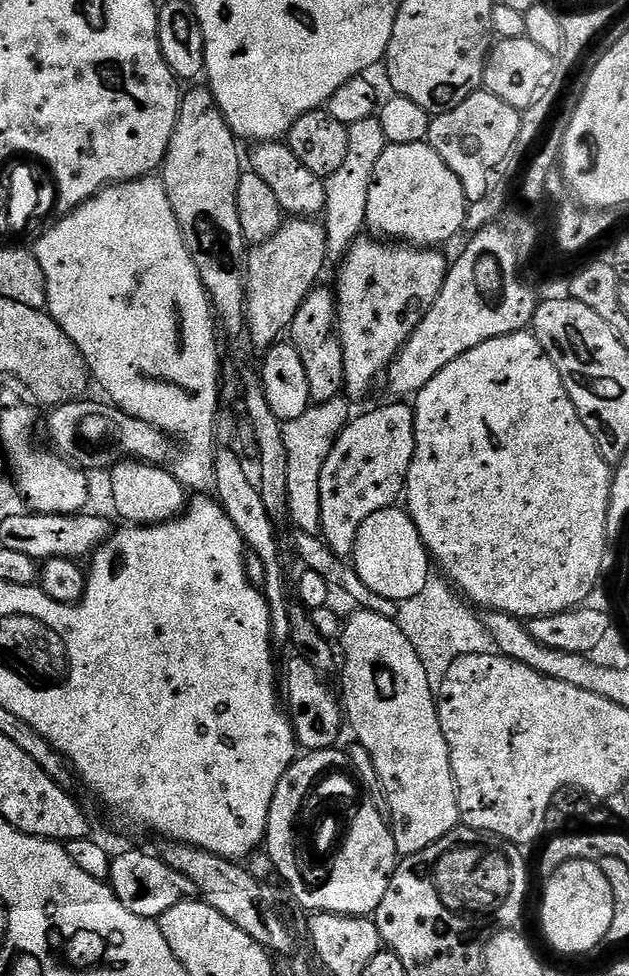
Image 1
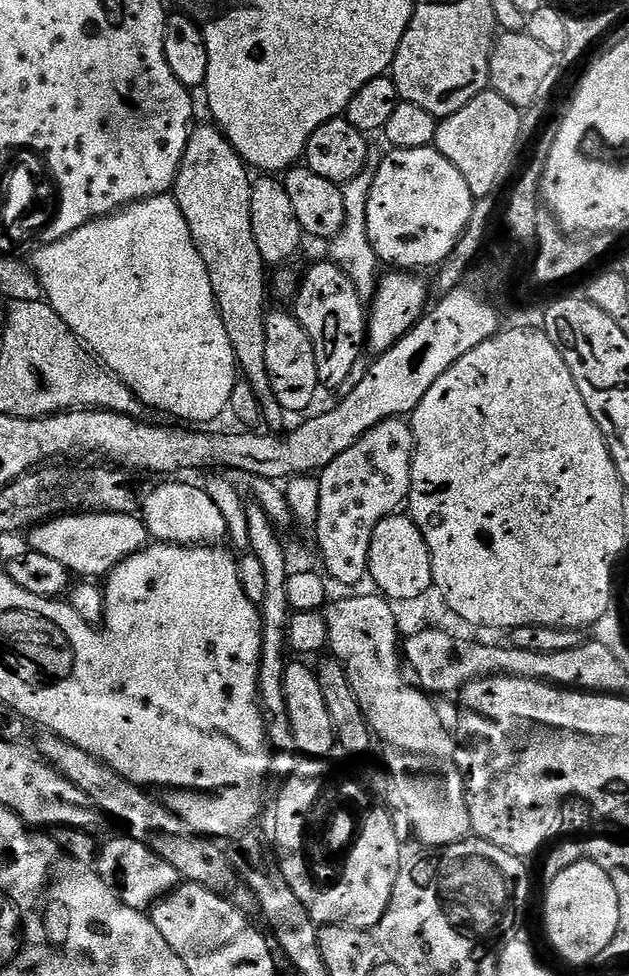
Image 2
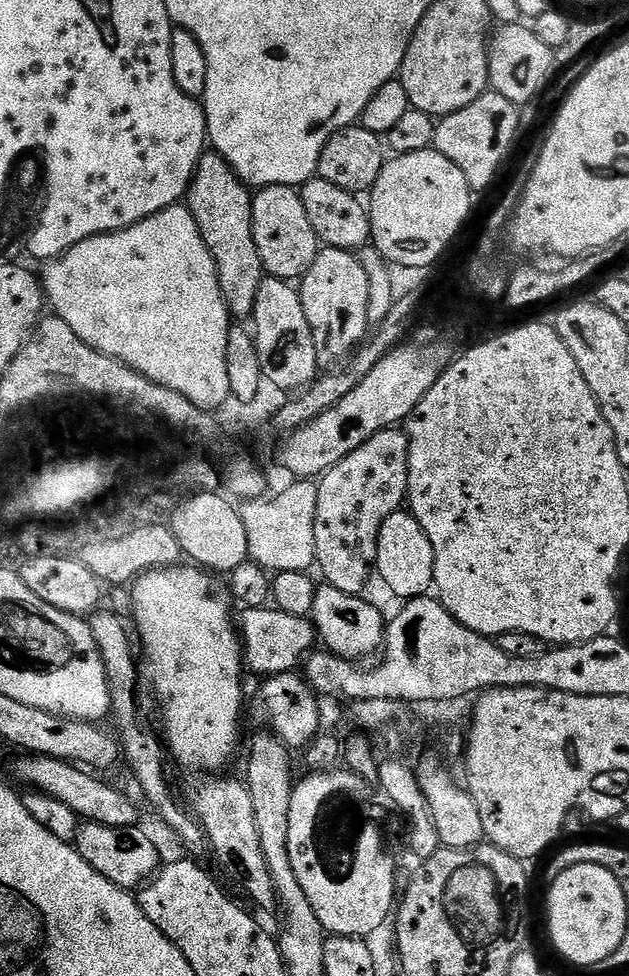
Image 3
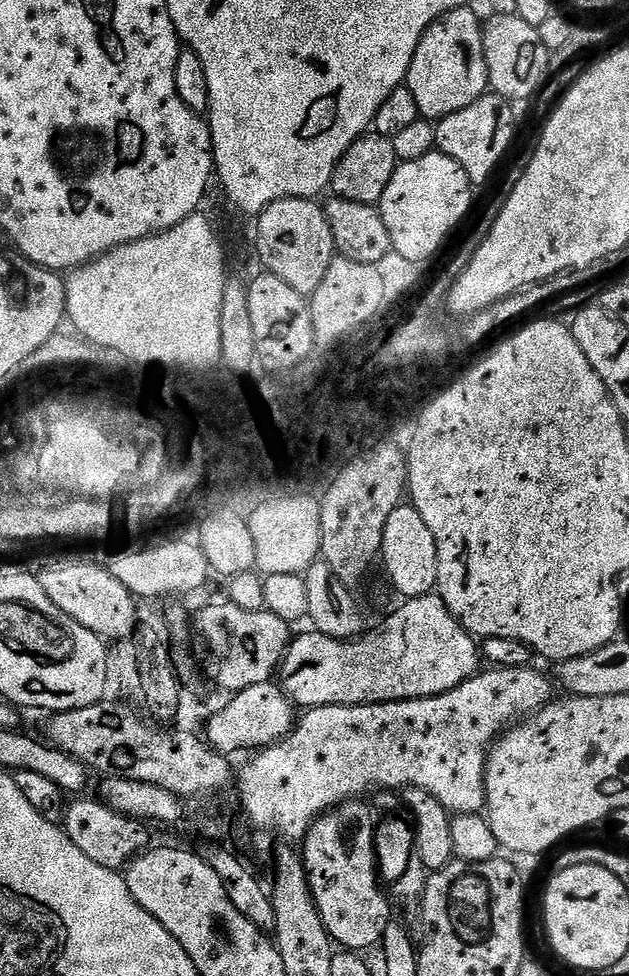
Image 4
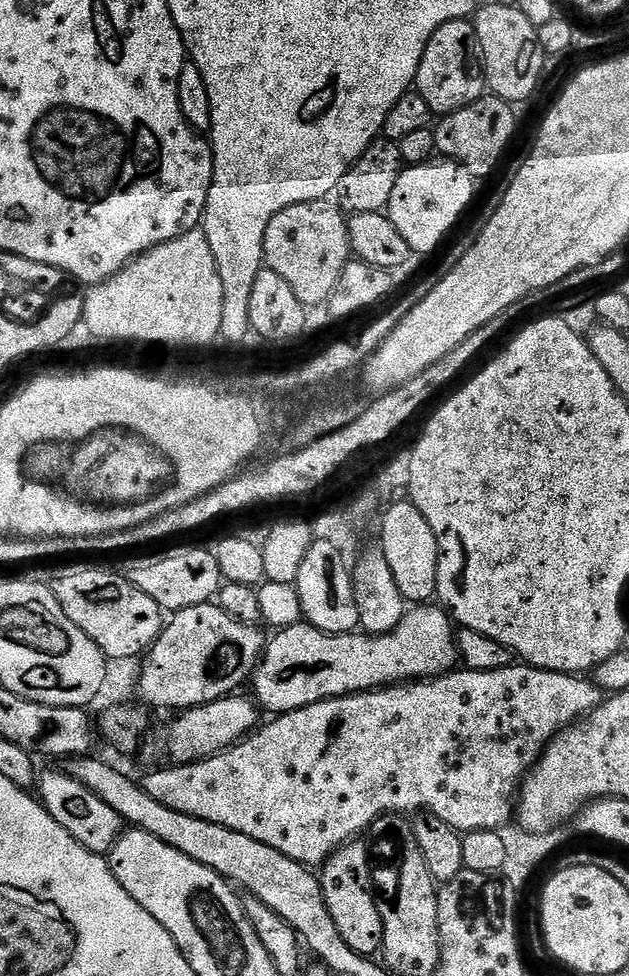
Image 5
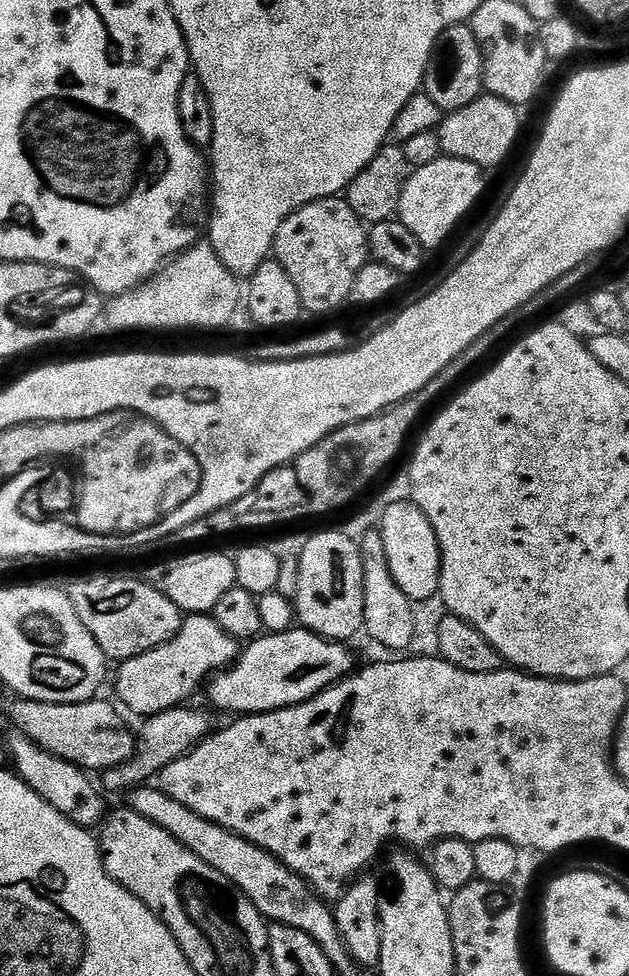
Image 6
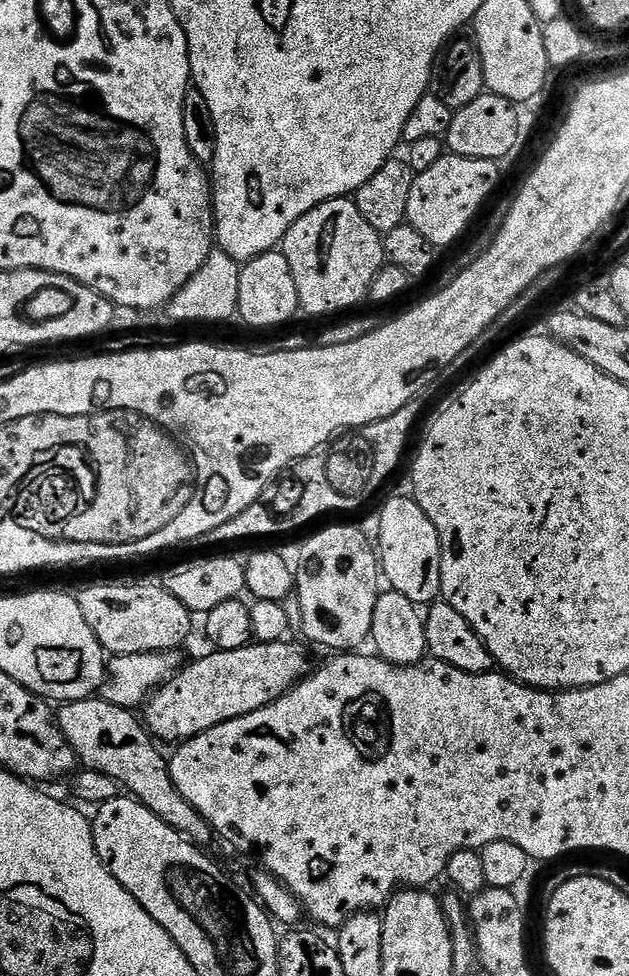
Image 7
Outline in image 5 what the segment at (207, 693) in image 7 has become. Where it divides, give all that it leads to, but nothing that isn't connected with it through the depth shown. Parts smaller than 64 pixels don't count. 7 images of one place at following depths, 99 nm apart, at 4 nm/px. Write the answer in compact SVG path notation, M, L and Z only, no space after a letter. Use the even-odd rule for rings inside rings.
M432 606L409 607L402 622L381 636L323 632L307 622L281 628L267 641L260 665L252 673L251 695L265 713L283 714L339 696L444 676L458 664L454 621L443 607L428 607Z

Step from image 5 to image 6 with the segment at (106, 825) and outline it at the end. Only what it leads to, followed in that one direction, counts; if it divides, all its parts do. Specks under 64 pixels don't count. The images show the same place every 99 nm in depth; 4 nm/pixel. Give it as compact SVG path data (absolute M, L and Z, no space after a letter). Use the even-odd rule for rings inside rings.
M13 731L11 735L12 737L8 740L8 752L12 755L13 762L16 763L14 765L16 775L26 782L26 786L30 786L30 790L34 790L34 794L50 802L50 806L54 806L58 814L66 814L66 818L70 818L70 822L78 826L89 830L95 829L95 824L99 825L106 816L103 800L105 797L93 781L93 785L88 781L89 773L80 769L76 764L66 762L42 750L42 746L38 746L30 738L23 736L21 732Z

